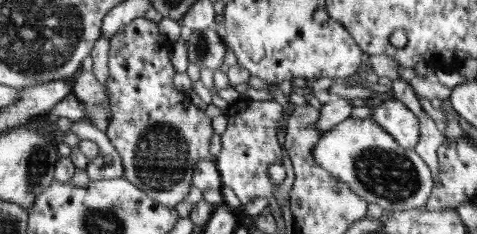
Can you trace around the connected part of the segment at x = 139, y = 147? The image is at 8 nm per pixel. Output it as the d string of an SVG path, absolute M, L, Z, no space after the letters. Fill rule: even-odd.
M136 18L109 40L109 68L105 87L108 88L111 119L106 135L120 154L124 166L122 176L148 197L156 200L156 203L174 209L190 193L190 187L194 184L195 168L200 159L210 158L208 141L214 135L210 119L204 115L204 111L190 103L189 93L185 94L174 88L176 71L170 63L170 49L166 47L168 41L153 20Z

